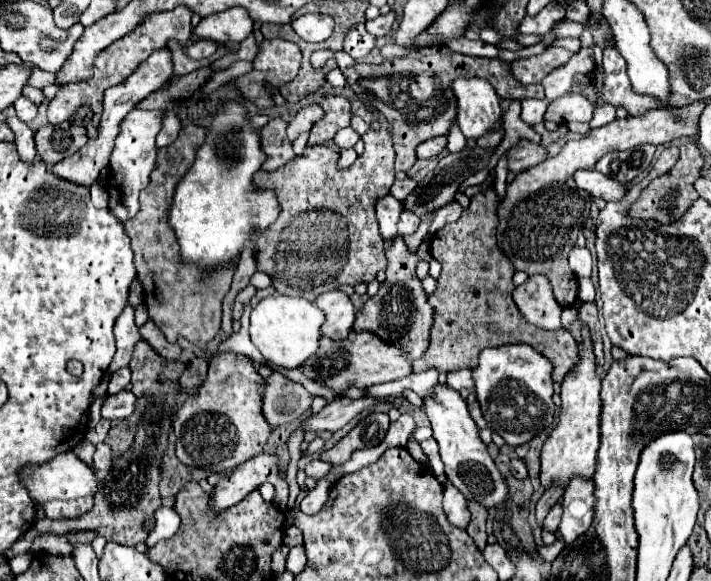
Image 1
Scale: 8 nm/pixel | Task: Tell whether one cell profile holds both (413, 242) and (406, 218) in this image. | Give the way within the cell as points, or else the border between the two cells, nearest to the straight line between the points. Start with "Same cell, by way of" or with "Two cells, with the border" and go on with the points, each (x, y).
Two cells, with the border (403, 236), (412, 236), (414, 235), (414, 233), (416, 233), (421, 223), (421, 215)

